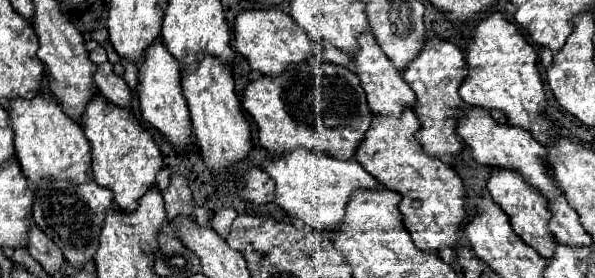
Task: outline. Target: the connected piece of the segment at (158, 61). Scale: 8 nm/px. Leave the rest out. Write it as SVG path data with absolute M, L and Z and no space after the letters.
M157 40L145 52L145 58L139 66L137 96L141 102L141 116L145 122L149 122L153 128L157 128L171 146L187 152L193 146L195 138L191 136L191 118L189 118L189 110L187 110L187 100L181 92L183 92L181 90L181 66L167 52L163 42Z

